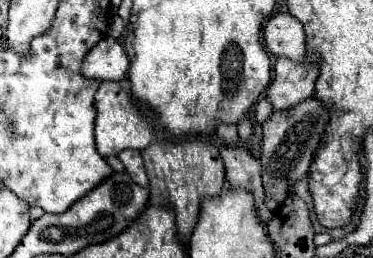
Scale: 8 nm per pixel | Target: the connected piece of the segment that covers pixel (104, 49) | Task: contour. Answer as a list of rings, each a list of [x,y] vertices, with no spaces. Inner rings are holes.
[[[113,37],[101,39],[83,59],[81,75],[97,81],[121,81],[129,69],[129,59],[121,43]]]

